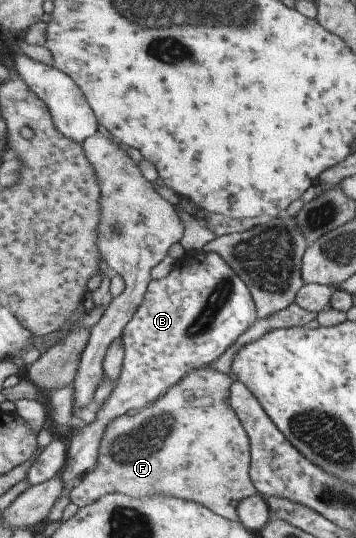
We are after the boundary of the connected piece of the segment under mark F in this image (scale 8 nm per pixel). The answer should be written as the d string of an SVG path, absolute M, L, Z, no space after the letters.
M211 365L189 372L179 384L161 396L151 408L139 411L134 416L122 415L115 418L99 448L99 464L91 473L86 473L71 494L71 503L78 509L99 502L107 494L125 494L131 498L145 498L157 494L177 494L171 498L189 498L201 505L209 506L217 515L228 520L240 520L238 507L245 498L257 495L250 476L252 446L249 434L241 423L231 403L233 380L227 374L213 370Z

